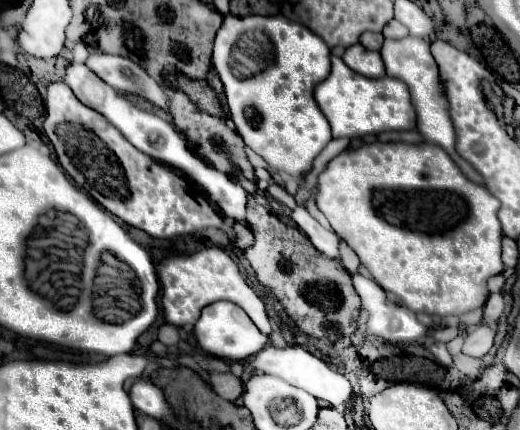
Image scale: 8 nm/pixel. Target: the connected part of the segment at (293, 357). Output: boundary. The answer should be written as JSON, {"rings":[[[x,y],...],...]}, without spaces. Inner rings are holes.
{"rings":[[[267,345],[261,353],[257,353],[255,357],[247,359],[245,363],[253,365],[257,373],[269,373],[269,375],[279,375],[281,379],[285,379],[287,383],[305,389],[307,393],[315,395],[319,401],[323,401],[323,405],[331,407],[331,409],[339,409],[345,411],[347,401],[353,397],[353,385],[349,383],[349,379],[343,373],[337,373],[331,369],[329,363],[325,363],[323,359],[311,355],[307,349],[303,349],[301,345],[287,345],[287,347],[275,347],[275,345]]]}

